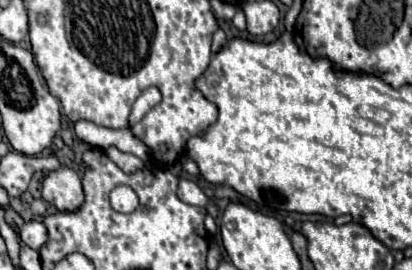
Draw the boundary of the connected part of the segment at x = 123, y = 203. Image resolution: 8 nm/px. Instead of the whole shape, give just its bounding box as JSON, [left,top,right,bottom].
[110,185,137,213]

